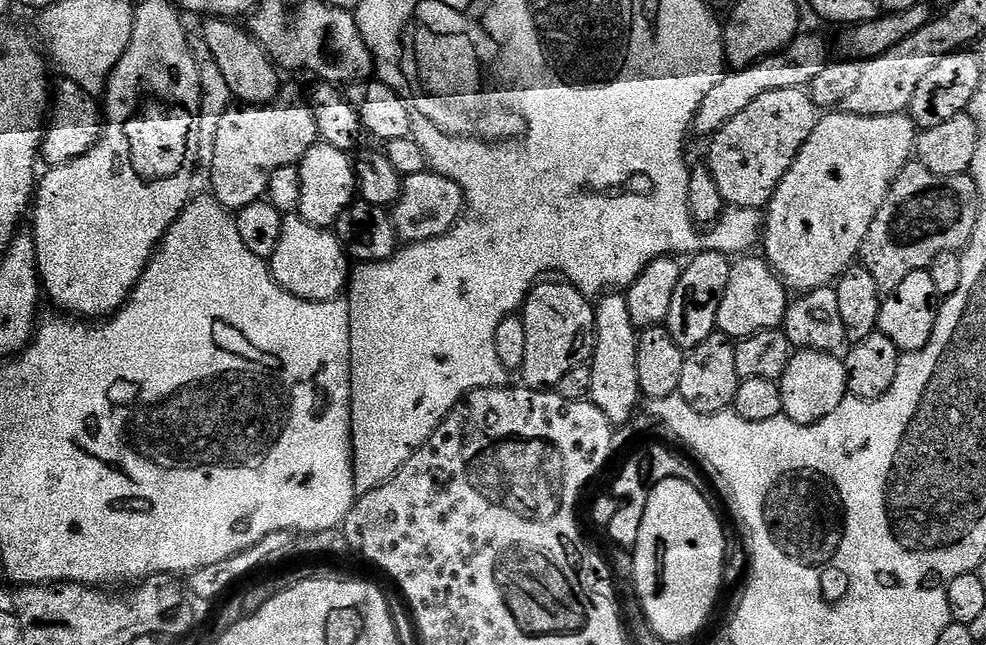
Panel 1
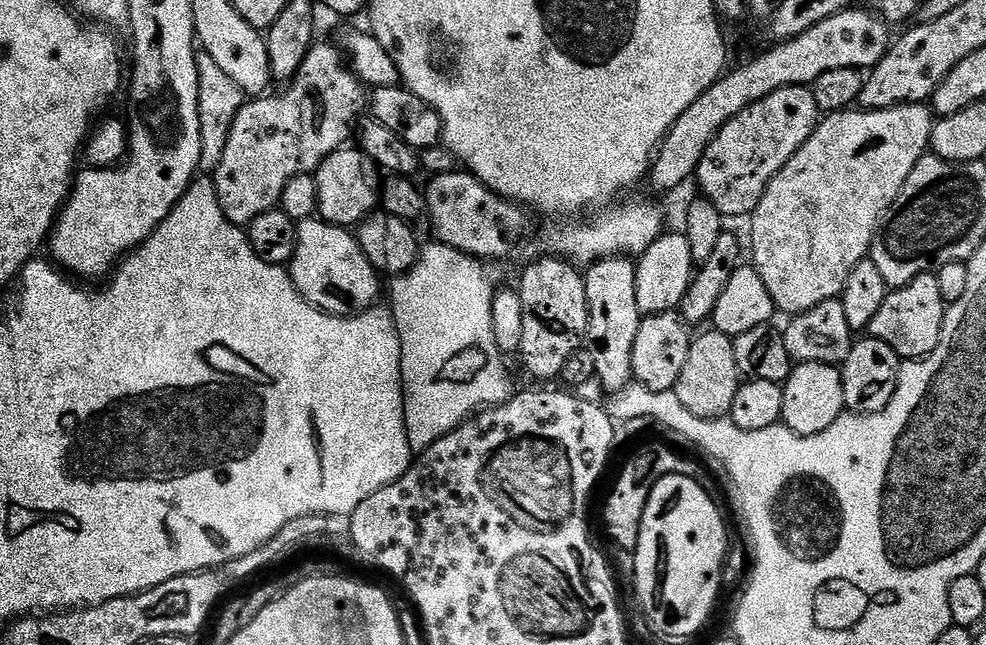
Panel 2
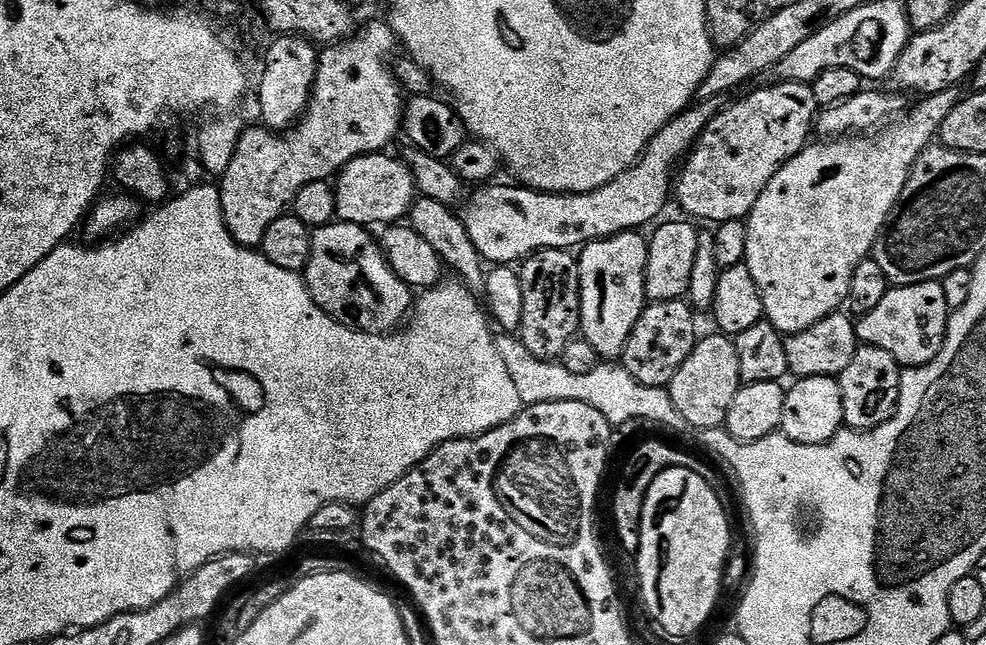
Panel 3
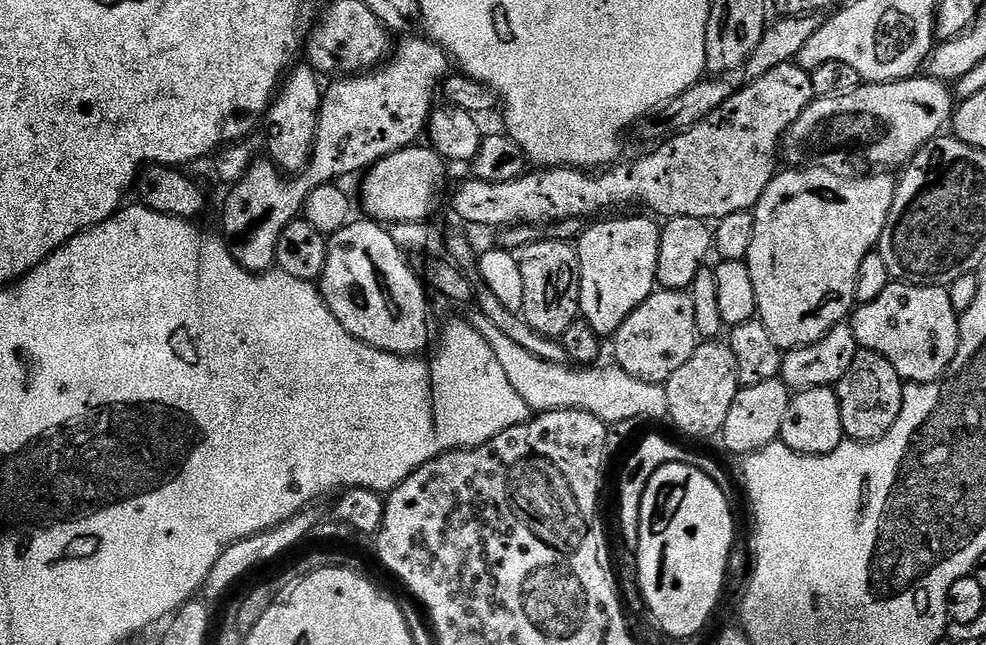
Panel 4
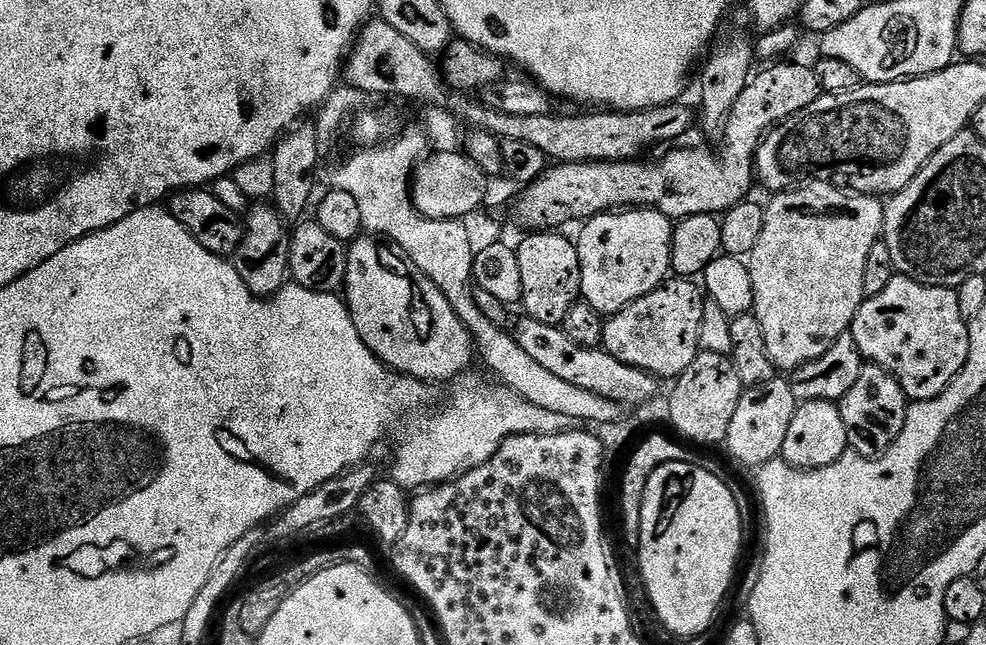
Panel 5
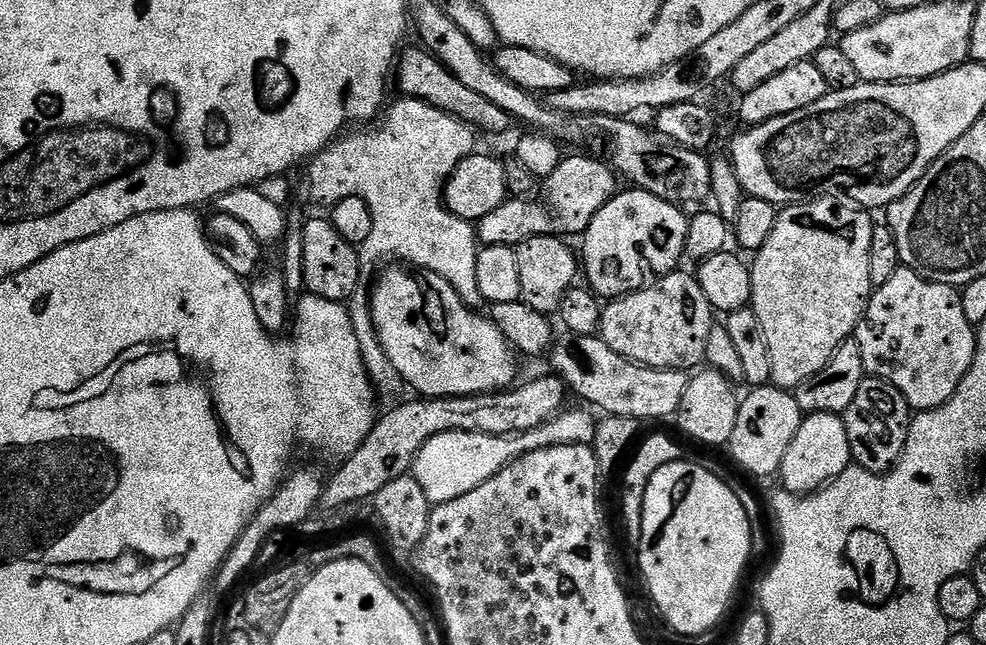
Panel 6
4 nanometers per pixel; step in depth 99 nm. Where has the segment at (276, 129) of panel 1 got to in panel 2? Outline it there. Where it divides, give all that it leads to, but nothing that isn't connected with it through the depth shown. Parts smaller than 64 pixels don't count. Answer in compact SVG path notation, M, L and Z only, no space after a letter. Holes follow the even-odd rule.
M313 43L302 66L287 81L285 88L288 89L285 92L277 96L265 94L249 99L238 110L230 126L229 137L226 138L225 153L214 173L218 202L222 206L222 214L226 214L230 222L246 226L258 218L258 214L277 207L282 190L286 190L286 182L290 182L290 178L307 172L315 173L322 161L345 147L351 141L348 140L351 136L353 139L354 122L361 119L360 111L366 108L366 88L349 69L341 49L335 43L332 44Z

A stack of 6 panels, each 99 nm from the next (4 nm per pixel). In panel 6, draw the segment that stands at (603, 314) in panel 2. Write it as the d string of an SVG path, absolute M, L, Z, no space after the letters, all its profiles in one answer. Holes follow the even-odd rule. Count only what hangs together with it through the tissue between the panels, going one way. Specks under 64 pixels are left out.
M629 187L628 192L617 191L598 214L592 216L587 230L582 233L584 240L584 256L582 252L582 272L588 275L587 287L601 298L629 296L632 292L644 287L647 272L667 274L681 267L680 259L685 259L686 234L688 233L689 217L684 216L685 209L673 201L663 200L641 188Z

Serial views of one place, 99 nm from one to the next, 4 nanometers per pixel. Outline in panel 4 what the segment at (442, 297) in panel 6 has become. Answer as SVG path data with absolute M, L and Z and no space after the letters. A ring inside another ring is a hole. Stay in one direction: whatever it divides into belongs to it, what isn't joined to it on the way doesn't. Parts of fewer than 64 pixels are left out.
M367 218L353 219L328 240L326 266L318 281L318 287L330 314L350 335L362 343L395 356L419 357L432 336L432 312L428 309L429 289L423 279L416 277L408 265L405 249L394 242L391 231L385 225Z

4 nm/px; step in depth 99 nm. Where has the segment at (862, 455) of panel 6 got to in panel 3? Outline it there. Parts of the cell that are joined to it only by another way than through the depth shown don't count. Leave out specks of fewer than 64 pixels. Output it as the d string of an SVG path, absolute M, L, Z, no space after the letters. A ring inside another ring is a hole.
M869 344L857 347L850 366L842 370L838 378L842 390L842 414L849 429L869 432L871 428L882 426L896 412L900 397L900 363L886 350Z

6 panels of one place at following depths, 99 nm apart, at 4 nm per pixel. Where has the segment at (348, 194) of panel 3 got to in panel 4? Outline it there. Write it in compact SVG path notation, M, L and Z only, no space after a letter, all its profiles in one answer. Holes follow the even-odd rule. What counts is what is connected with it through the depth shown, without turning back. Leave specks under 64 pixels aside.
M413 146L410 148L403 148L402 150L398 150L393 154L393 156L387 156L386 158L382 158L376 164L372 165L371 168L367 169L366 175L363 177L364 185L360 188L360 200L358 196L358 204L364 207L363 215L367 217L369 220L375 220L385 226L391 226L394 224L418 224L429 219L428 215L431 214L432 211L436 208L436 203L440 200L440 183L444 180L444 168L446 168L446 161L442 159L441 156L430 146L423 146L424 148L420 148L421 146Z

